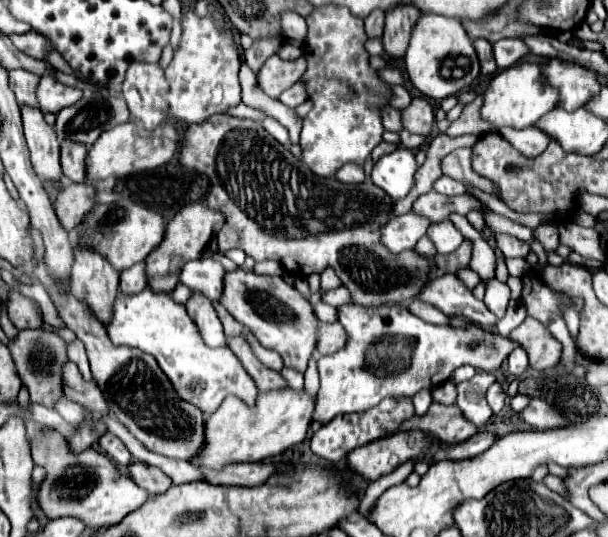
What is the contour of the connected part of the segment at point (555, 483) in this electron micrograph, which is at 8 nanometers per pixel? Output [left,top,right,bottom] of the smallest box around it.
[543,474,567,497]

